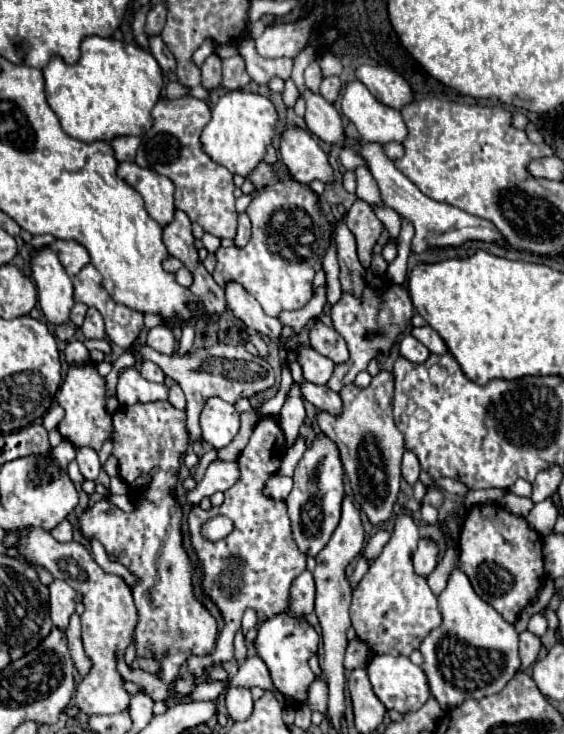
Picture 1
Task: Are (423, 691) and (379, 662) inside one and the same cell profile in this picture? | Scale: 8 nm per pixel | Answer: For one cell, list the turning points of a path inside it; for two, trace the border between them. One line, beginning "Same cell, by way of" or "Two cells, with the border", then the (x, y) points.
Same cell, by way of (423, 687)

